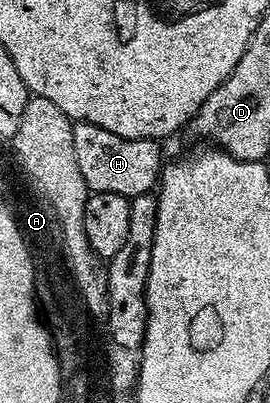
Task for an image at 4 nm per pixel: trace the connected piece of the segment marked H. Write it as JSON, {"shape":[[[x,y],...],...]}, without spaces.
{"shape":[[[77,122],[73,126],[73,145],[83,182],[87,182],[90,193],[123,194],[132,198],[158,187],[163,167],[162,145],[158,141],[119,138],[119,134],[103,130],[103,126]]]}

